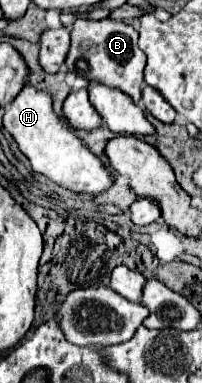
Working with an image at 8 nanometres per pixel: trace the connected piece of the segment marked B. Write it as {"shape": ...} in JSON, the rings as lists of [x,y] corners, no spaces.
{"shape":[[[76,19],[70,33],[70,51],[66,57],[66,67],[78,77],[90,81],[96,79],[106,83],[108,87],[120,89],[134,103],[138,103],[142,97],[146,55],[138,47],[138,31],[124,21]]]}

